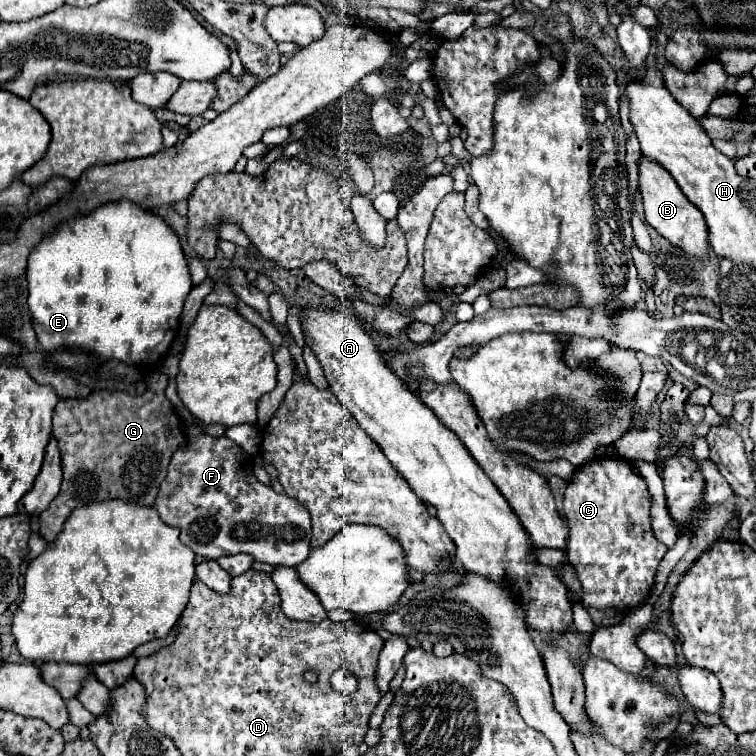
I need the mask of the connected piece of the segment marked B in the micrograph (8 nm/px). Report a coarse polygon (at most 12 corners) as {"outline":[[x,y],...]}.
{"outline":[[644,155],[638,189],[652,225],[704,259],[704,215],[672,175]]}

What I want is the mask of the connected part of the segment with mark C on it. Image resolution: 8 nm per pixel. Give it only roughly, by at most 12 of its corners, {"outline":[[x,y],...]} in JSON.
{"outline":[[626,459],[564,493],[582,603],[630,611],[668,551]]}

